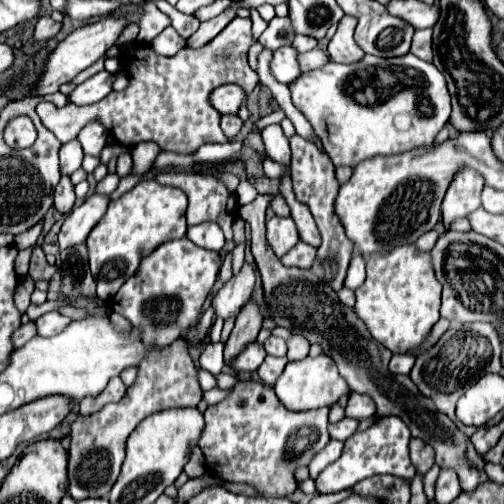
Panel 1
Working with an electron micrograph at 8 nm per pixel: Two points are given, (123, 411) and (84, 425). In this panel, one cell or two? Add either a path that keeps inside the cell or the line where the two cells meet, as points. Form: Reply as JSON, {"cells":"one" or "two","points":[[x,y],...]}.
{"cells":"one","points":[[107,431]]}

